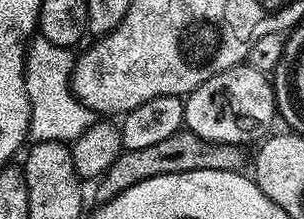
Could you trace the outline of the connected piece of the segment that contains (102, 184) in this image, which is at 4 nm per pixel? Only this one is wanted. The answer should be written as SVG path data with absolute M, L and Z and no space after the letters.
M188 128L177 130L167 140L159 140L148 148L122 149L121 154L96 179L93 190L94 203L110 202L119 192L127 192L127 188L135 188L135 184L143 184L143 180L151 180L155 176L167 176L192 170L236 170L240 171L245 162L242 147L220 146L217 142L207 142L195 136Z

